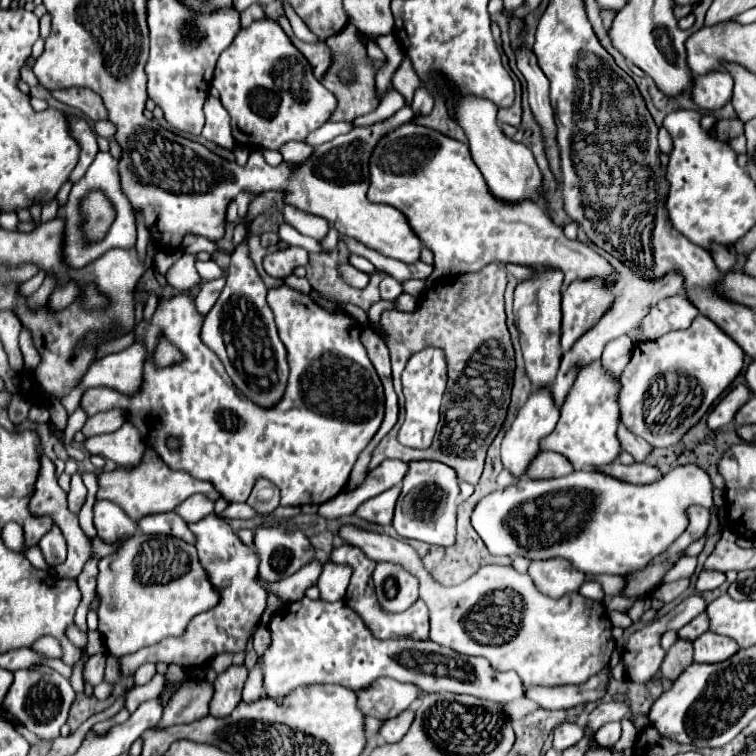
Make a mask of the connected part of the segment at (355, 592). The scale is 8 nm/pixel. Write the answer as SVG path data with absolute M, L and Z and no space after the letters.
M344 544L340 548L336 548L332 552L332 562L336 564L350 564L352 568L352 578L350 578L350 586L348 592L344 596L344 602L364 620L364 624L370 628L370 632L376 638L402 638L402 636L412 636L416 640L428 640L430 636L430 626L428 626L428 608L422 600L418 600L416 604L412 604L412 608L400 612L400 614L388 614L380 608L376 596L374 596L374 580L372 580L372 572L376 568L376 562L372 562L360 548L352 546L352 544Z

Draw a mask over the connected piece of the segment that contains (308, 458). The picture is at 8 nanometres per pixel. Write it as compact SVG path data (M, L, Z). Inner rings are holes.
M288 286L268 290L268 304L276 316L278 334L288 350L290 366L286 394L282 402L274 408L264 410L260 406L254 406L232 384L220 358L200 338L204 316L194 308L194 298L188 294L160 298L154 316L150 320L142 320L136 326L134 340L144 344L146 348L144 380L140 390L128 396L104 386L88 388L82 394L80 408L88 416L112 408L124 410L126 420L136 426L142 440L156 450L156 454L164 460L168 468L188 470L194 478L214 484L214 488L222 494L226 502L246 502L256 478L262 476L280 488L282 506L324 504L326 500L338 496L346 488L350 472L360 452L378 432L384 418L384 388L360 342L362 328L352 316L330 314L324 308L320 308L320 304L316 304L310 296L300 294ZM160 338L168 340L180 350L182 362L164 368L154 364L154 352L158 348ZM168 436L178 436L182 440L182 448L178 452L170 452L166 448Z

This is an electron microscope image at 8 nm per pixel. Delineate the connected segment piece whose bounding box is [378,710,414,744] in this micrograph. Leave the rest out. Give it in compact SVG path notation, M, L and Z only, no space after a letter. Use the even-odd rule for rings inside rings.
M406 710L400 716L386 720L378 734L384 738L384 742L392 742L394 744L394 742L402 740L402 736L408 732L408 728L410 728L412 722L414 722L414 712Z

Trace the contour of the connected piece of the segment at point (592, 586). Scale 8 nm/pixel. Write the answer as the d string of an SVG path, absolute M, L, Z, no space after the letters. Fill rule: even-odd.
M584 582L582 588L580 588L580 594L586 596L586 598L592 598L592 600L598 600L598 602L604 598L602 586L598 582Z

